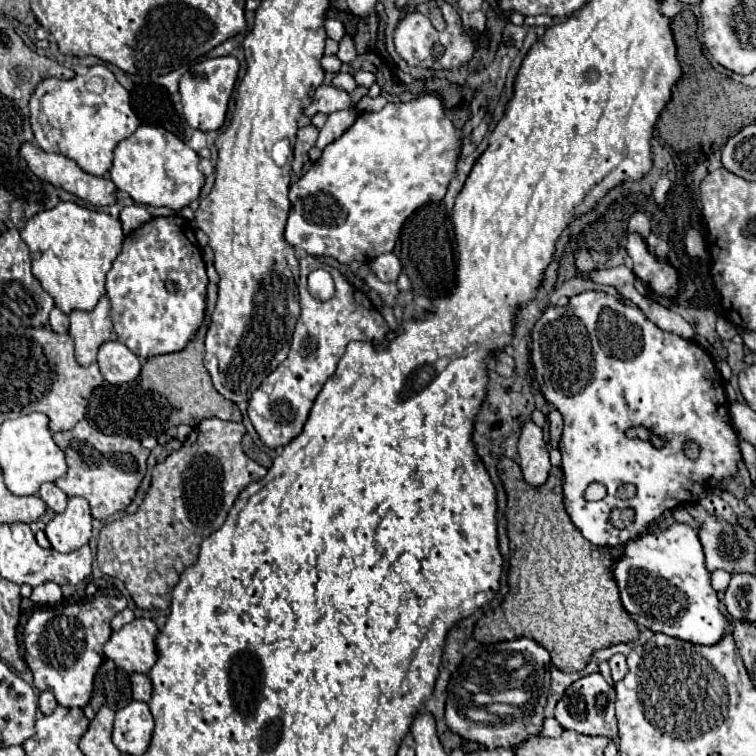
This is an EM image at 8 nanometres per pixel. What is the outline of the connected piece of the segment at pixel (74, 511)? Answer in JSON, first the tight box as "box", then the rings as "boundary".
{"box":[44,496,92,552],"boundary":[[[72,496],[68,508],[62,514],[56,514],[44,528],[50,544],[58,552],[72,552],[88,544],[92,536],[92,516],[88,500]]]}

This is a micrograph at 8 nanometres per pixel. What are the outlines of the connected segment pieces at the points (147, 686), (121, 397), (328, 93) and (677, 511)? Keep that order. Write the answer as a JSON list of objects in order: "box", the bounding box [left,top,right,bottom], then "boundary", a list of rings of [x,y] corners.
[{"box":[132,674,152,702],"boundary":[[[134,674],[132,676],[132,696],[140,702],[150,702],[152,696],[152,682],[146,674]]]},{"box":[88,332,242,438],"boundary":[[[198,332],[184,350],[174,354],[162,354],[150,358],[134,384],[112,386],[104,384],[96,388],[88,404],[88,422],[104,434],[146,438],[160,436],[172,426],[190,424],[196,426],[204,418],[220,418],[230,422],[242,422],[240,408],[220,396],[212,386],[210,374],[204,368],[204,334]]]},{"box":[304,86,356,116],"boundary":[[[320,86],[310,102],[310,106],[304,110],[306,116],[314,116],[316,112],[332,114],[338,110],[356,110],[354,102],[350,100],[350,94],[344,90],[338,90],[334,86]]]},{"box":[672,506,700,528],"boundary":[[[680,506],[680,508],[674,508],[674,510],[672,510],[672,516],[674,516],[674,520],[676,520],[676,522],[688,524],[688,526],[692,526],[692,528],[700,528],[698,520],[694,520],[694,518],[688,514],[688,510],[686,510],[684,506]]]}]

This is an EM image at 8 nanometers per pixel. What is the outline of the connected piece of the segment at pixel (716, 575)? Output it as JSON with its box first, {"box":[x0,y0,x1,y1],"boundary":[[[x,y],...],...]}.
{"box":[712,570,730,592],"boundary":[[[714,570],[712,572],[712,588],[716,592],[724,592],[724,588],[728,586],[728,580],[730,580],[730,574],[726,570]]]}

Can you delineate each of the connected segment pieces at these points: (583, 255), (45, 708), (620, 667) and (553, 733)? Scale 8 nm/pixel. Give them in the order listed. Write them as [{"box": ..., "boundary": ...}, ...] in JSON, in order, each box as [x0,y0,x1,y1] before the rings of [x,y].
[{"box":[576,250,596,274],"boundary":[[[578,250],[578,252],[576,252],[576,266],[578,266],[578,270],[580,270],[582,274],[588,274],[588,272],[596,270],[596,262],[590,258],[588,250]]]},{"box":[38,692,58,714],"boundary":[[[42,692],[40,694],[40,702],[38,702],[38,708],[40,708],[40,712],[42,714],[52,714],[54,712],[54,708],[58,706],[58,702],[56,702],[56,698],[54,698],[54,694],[52,692]]]},{"box":[610,654,628,682],"boundary":[[[614,654],[614,656],[610,658],[610,668],[612,668],[612,678],[614,678],[614,682],[620,682],[620,680],[626,676],[626,672],[628,672],[626,656],[624,656],[624,654]]]},{"box":[544,717,564,738],"boundary":[[[549,717],[544,720],[544,734],[545,737],[556,738],[560,737],[564,729],[554,717]]]}]

